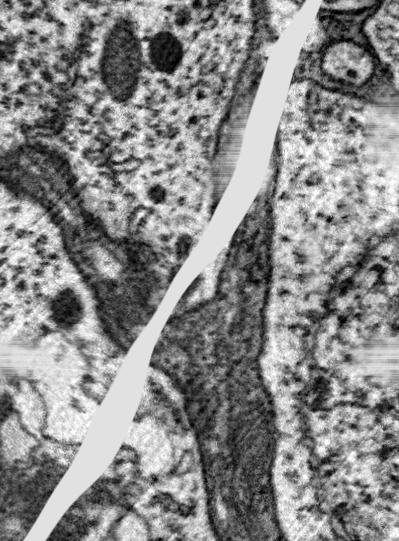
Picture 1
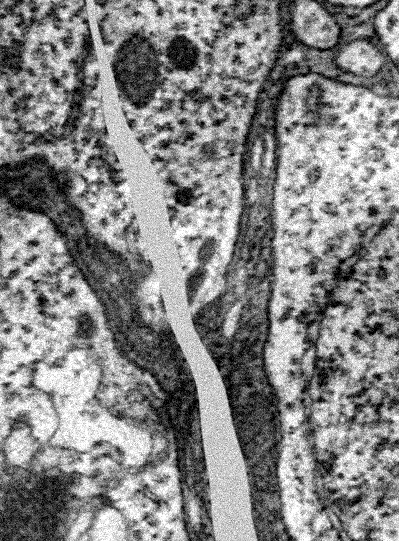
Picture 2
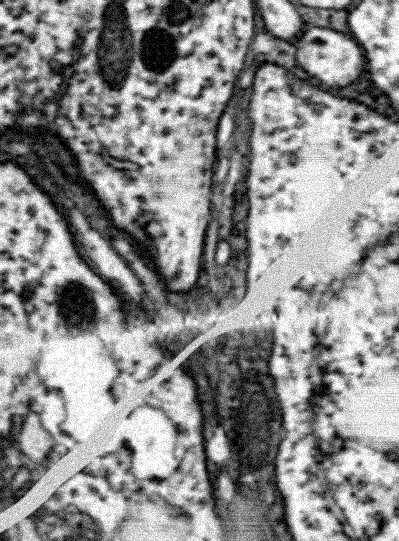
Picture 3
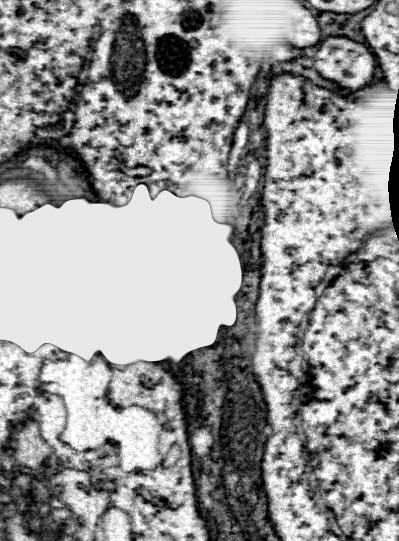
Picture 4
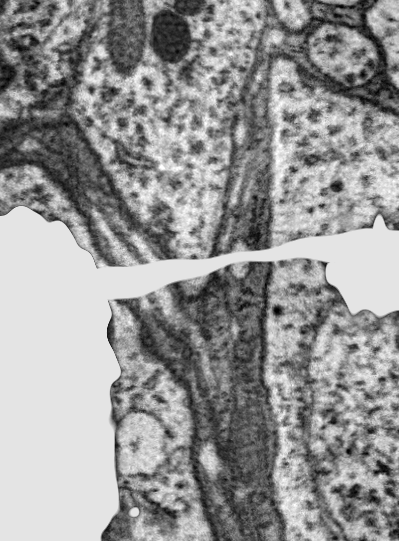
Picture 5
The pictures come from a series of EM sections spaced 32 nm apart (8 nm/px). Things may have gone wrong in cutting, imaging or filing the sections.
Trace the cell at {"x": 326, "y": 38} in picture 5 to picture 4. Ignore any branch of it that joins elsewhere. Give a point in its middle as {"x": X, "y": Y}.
{"x": 348, "y": 64}

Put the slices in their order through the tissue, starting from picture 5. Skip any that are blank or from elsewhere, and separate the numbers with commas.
5, 3, 4, 1, 2

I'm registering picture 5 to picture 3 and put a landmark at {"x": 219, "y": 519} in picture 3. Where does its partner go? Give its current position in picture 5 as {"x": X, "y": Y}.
{"x": 206, "y": 525}

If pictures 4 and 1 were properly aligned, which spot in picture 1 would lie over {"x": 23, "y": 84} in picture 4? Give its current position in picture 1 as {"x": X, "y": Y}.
{"x": 11, "y": 79}

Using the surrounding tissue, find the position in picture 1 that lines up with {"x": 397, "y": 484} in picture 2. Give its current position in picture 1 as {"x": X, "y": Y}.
{"x": 398, "y": 488}

